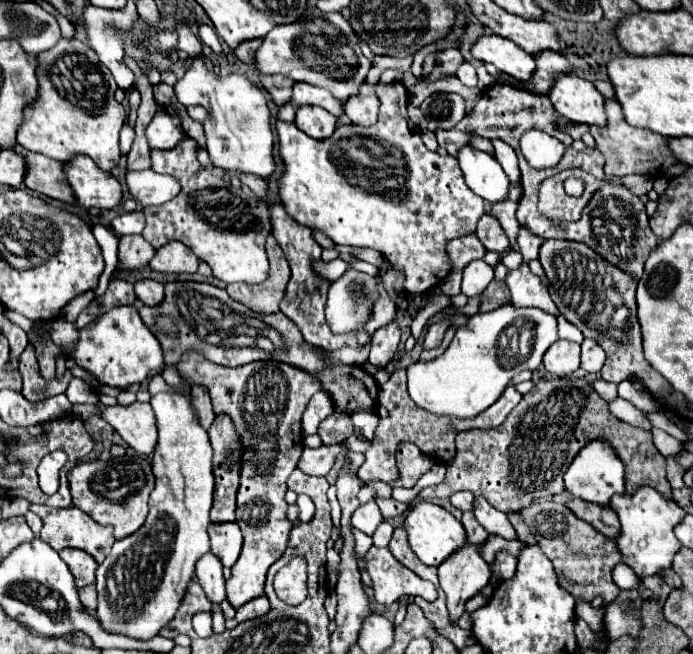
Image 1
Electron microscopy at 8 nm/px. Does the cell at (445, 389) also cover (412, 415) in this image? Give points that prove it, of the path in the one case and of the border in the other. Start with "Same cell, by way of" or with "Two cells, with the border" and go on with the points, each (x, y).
Two cells, with the border (407, 368), (407, 391), (409, 397), (421, 409), (427, 410), (436, 416), (473, 419), (499, 399)

